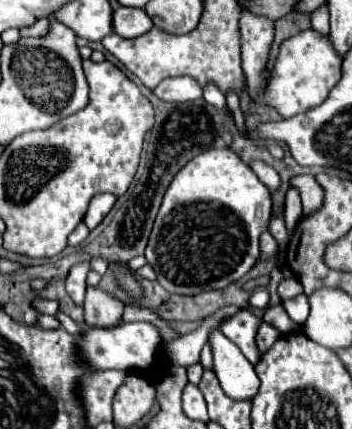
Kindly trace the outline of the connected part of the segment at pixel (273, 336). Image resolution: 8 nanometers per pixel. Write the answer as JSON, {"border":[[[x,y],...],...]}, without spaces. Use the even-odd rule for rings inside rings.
{"border":[[[261,324],[259,334],[257,334],[257,346],[261,348],[261,352],[265,352],[265,350],[269,350],[269,348],[273,346],[273,342],[275,342],[277,338],[279,338],[279,332],[277,332],[273,326]]]}

